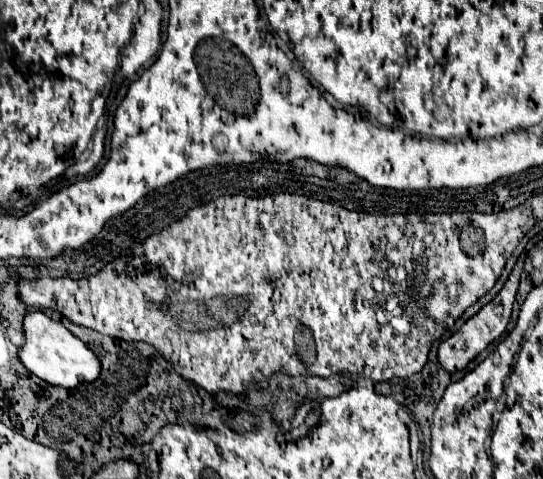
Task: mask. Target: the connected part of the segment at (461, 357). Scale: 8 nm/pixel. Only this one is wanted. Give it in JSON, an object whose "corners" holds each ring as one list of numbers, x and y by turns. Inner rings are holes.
{"corners":[[521,255,520,257,515,264,515,268,513,268,513,272,507,278,505,286,501,288,501,292,489,304,485,304,473,318,469,318,451,338,441,342,441,346,439,346,439,362,441,362,441,366,447,372,461,372,461,370,465,370,467,364,475,356,479,356,491,342,499,340,505,334,505,330,507,330,507,326,511,322,511,310,513,310,513,302,515,302,515,296,517,296,519,278,521,278,521,272,523,272,526,255]]}

